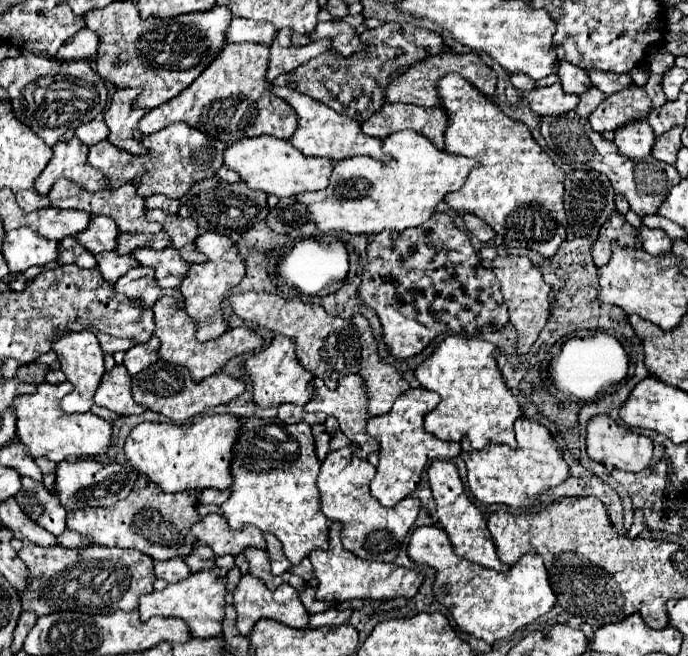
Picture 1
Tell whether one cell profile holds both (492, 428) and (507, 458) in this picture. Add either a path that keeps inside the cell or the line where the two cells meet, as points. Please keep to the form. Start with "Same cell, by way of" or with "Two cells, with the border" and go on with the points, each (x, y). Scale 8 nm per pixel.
Two cells, with the border (466, 437), (470, 439), (473, 449), (476, 450), (486, 449), (492, 444), (507, 444), (509, 447), (516, 449), (517, 442), (514, 424), (519, 419)

